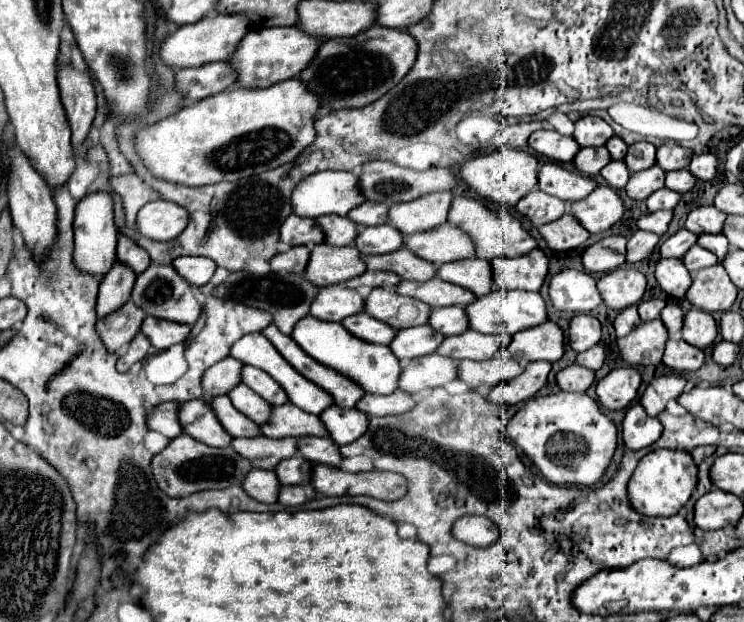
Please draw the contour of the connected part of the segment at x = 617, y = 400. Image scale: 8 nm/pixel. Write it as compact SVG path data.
M618 367L598 381L596 395L606 409L624 409L632 399L636 399L640 385L642 377L634 367Z

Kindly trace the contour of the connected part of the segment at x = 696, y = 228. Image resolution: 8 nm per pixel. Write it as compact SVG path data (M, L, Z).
M698 207L688 215L686 229L696 235L704 235L704 233L718 235L724 229L724 219L726 215L716 207Z

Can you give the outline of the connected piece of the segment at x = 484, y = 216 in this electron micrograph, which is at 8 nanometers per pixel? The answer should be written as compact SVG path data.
M464 195L456 197L452 201L448 221L458 225L462 231L466 231L472 237L472 241L476 245L476 255L492 255L492 259L520 257L520 255L526 255L528 251L536 249L536 245L538 245L536 239L524 229L524 225L516 217L512 217L508 213L498 213L472 197L464 197Z

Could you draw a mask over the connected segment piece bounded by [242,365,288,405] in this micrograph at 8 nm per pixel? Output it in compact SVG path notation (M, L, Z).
M244 365L244 369L242 369L242 381L252 391L256 391L262 399L266 399L270 405L284 405L284 403L288 403L286 391L268 373L264 373L264 371L256 369L256 367Z

